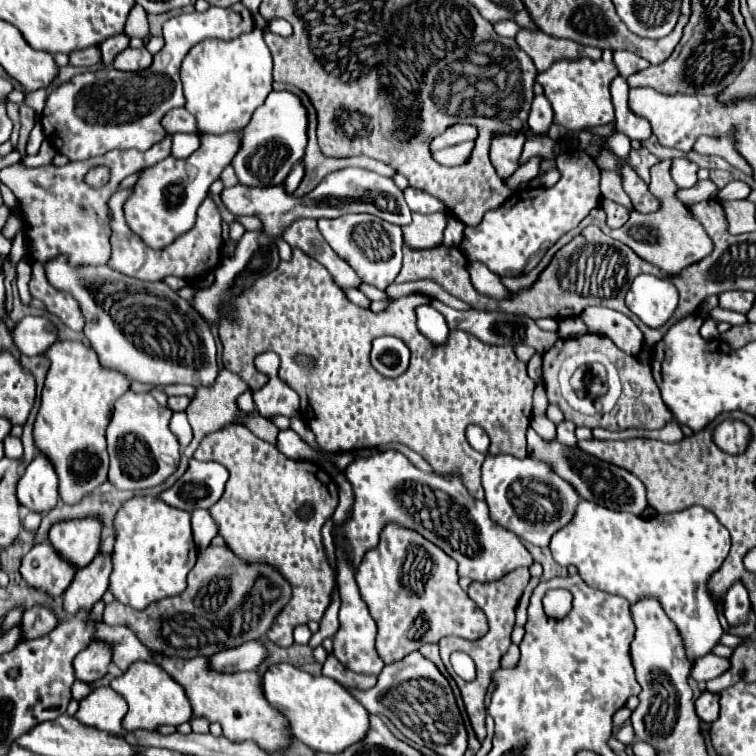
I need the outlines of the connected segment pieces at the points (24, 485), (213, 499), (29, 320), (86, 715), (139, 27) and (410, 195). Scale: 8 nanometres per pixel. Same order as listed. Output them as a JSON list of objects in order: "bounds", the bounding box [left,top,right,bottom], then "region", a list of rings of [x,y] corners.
[{"bounds":[17,451,57,513],"region":[[[35,451],[33,461],[27,465],[23,477],[17,483],[17,499],[31,511],[47,513],[57,503],[57,473],[47,455]]]},{"bounds":[161,459,229,511],"region":[[[191,459],[189,461],[189,469],[185,471],[185,475],[167,491],[161,493],[161,499],[171,505],[171,507],[177,507],[177,509],[183,509],[183,511],[193,511],[197,507],[201,509],[209,509],[211,505],[215,505],[223,491],[225,491],[225,483],[229,479],[229,471],[221,465],[221,463],[215,463],[215,461],[197,461],[197,459]]]},{"bounds":[13,317,57,355],"region":[[[25,317],[13,329],[13,341],[25,355],[41,355],[57,341],[57,329],[45,317]]]},{"bounds":[75,687,127,737],"region":[[[97,687],[89,697],[79,701],[79,711],[75,717],[85,725],[93,725],[117,737],[127,737],[125,729],[121,727],[125,711],[127,703],[119,693],[107,687]]]},{"bounds":[125,5,149,39],"region":[[[135,5],[129,13],[127,25],[125,25],[125,33],[129,37],[141,37],[145,39],[149,35],[149,23],[147,23],[147,13],[141,5]]]},{"bounds":[405,187,447,213],"region":[[[413,187],[405,189],[405,199],[407,199],[409,209],[411,209],[411,211],[415,211],[415,213],[447,211],[447,209],[445,209],[445,205],[443,205],[439,199],[435,199],[435,197],[433,197],[433,195],[429,195],[429,193],[423,193],[423,191],[419,191],[419,189],[413,189]]]}]

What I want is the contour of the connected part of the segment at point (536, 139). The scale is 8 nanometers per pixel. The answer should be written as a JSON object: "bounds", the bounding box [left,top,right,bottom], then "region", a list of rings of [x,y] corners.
{"bounds":[521,129,555,163],"region":[[[529,129],[525,131],[527,135],[527,141],[525,141],[525,147],[523,147],[523,157],[521,157],[521,163],[525,163],[529,157],[533,155],[541,155],[545,159],[553,159],[555,155],[551,153],[555,141],[549,139],[547,135],[531,135]]]}

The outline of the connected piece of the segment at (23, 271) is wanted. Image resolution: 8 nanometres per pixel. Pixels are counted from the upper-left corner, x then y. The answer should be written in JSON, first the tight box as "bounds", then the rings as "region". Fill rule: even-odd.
{"bounds":[17,255,31,305],"region":[[[25,255],[25,257],[17,263],[17,287],[19,287],[21,301],[23,301],[25,305],[31,301],[31,295],[29,295],[29,289],[27,289],[29,279],[31,279],[31,265],[29,265],[29,257]]]}

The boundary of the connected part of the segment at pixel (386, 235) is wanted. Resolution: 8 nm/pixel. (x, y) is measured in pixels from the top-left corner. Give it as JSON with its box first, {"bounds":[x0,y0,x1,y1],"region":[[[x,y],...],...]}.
{"bounds":[319,215,401,289],"region":[[[343,215],[337,219],[319,219],[319,231],[331,249],[345,259],[363,283],[375,285],[377,289],[387,289],[401,271],[401,227],[391,225],[375,215]]]}

